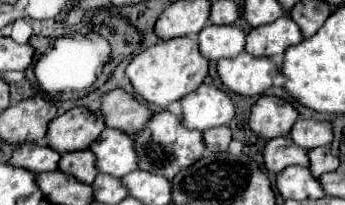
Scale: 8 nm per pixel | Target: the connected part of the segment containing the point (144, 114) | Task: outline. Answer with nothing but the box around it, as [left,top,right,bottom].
[99,90,151,134]

